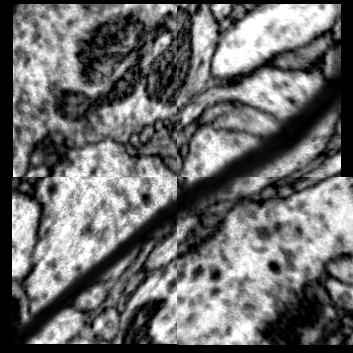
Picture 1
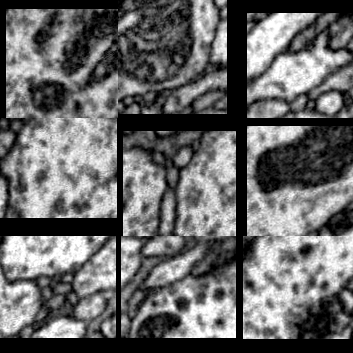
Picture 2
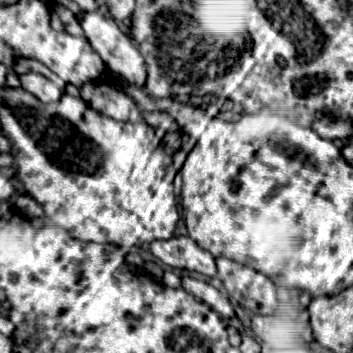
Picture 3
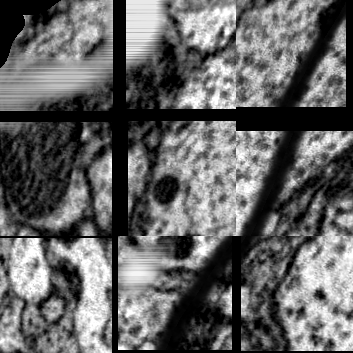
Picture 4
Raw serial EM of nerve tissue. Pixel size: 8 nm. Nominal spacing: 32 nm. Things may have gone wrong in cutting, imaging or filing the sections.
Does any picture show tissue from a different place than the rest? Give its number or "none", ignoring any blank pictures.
4

